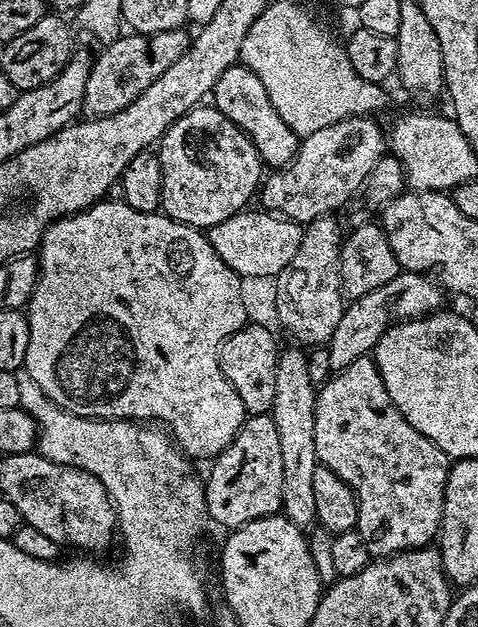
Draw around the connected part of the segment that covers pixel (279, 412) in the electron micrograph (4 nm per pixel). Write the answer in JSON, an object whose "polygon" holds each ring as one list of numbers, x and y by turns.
{"polygon":[[283,348,276,367,276,399,272,416,276,431,280,431,280,455,284,458,284,487,282,488,281,512,290,521,303,527,314,525,316,491,312,491,312,475,320,464,316,447,316,415,320,411,320,397,308,375,307,350]]}

